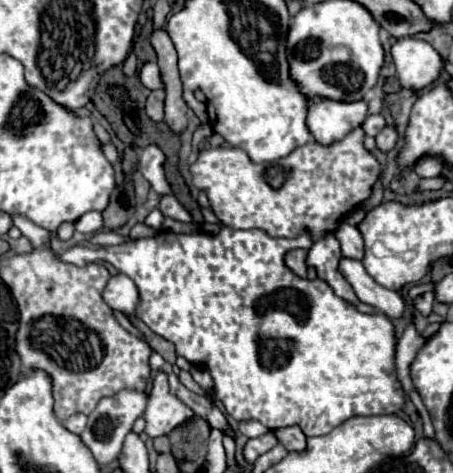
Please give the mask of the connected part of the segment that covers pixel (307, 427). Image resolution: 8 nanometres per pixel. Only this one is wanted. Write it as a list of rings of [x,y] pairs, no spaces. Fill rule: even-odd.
[[[221,228],[217,234],[205,234],[205,232],[175,234],[175,232],[169,232],[169,230],[161,230],[153,238],[139,238],[135,242],[125,242],[125,244],[119,244],[119,246],[105,246],[105,248],[97,248],[97,250],[91,250],[91,248],[85,248],[85,246],[73,246],[65,254],[61,254],[59,258],[63,262],[75,264],[75,266],[87,266],[87,264],[97,262],[97,260],[109,262],[119,272],[127,274],[139,290],[137,318],[143,320],[155,334],[173,342],[177,356],[183,356],[191,364],[205,366],[209,370],[209,374],[213,378],[213,394],[223,404],[223,408],[227,410],[227,416],[231,420],[235,420],[235,422],[259,420],[269,430],[279,430],[279,428],[285,428],[285,426],[299,424],[305,436],[323,436],[323,434],[329,434],[335,426],[339,426],[341,422],[345,422],[353,416],[395,414],[403,408],[407,394],[403,392],[403,388],[397,380],[397,372],[395,372],[395,330],[391,326],[391,320],[383,314],[371,314],[371,316],[361,314],[359,310],[355,310],[355,306],[351,306],[343,298],[337,298],[331,292],[331,286],[325,280],[321,280],[321,278],[315,278],[315,280],[299,278],[297,274],[293,274],[285,266],[285,262],[283,262],[285,252],[289,252],[291,248],[313,246],[313,244],[315,242],[313,242],[309,232],[303,232],[297,238],[273,238],[265,230],[257,230],[257,228],[255,230],[233,230],[233,232],[231,232],[231,228]]]

